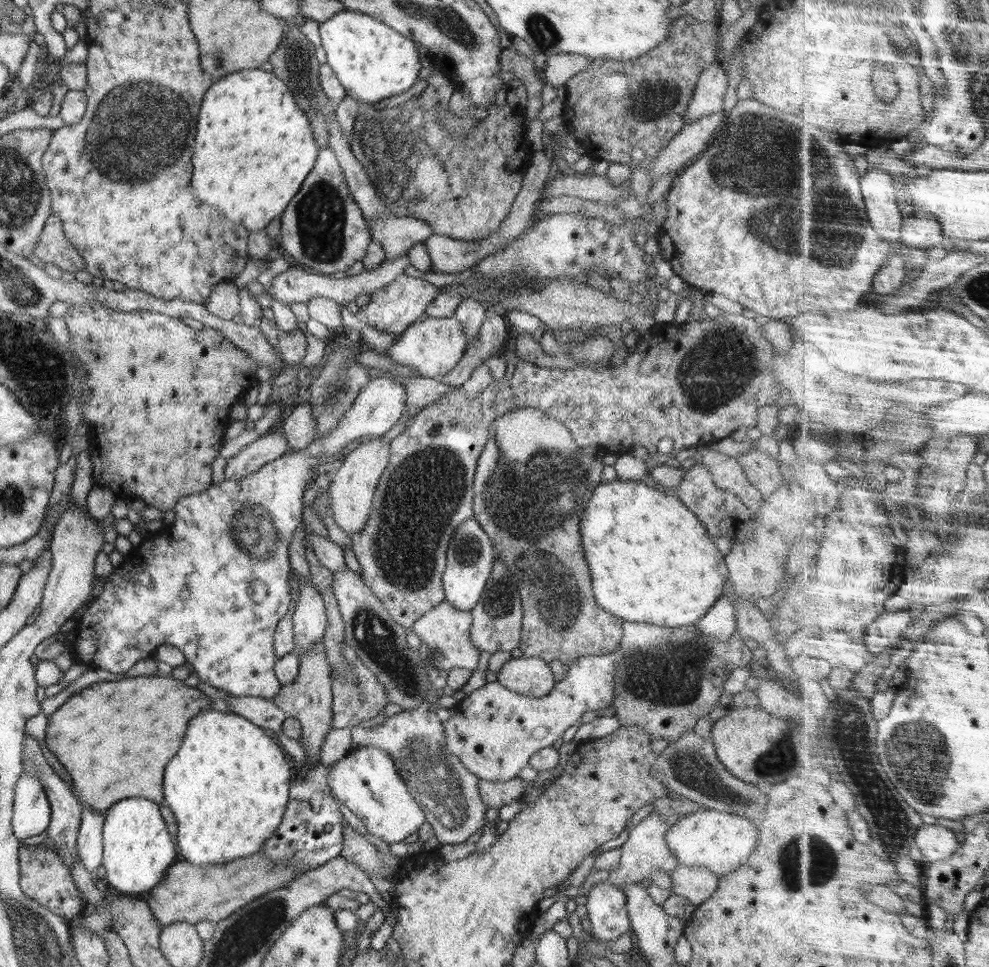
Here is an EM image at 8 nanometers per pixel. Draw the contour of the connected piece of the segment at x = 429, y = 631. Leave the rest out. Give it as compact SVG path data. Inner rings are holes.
M444 601L440 606L434 606L422 618L418 618L410 627L410 631L421 638L424 656L428 666L449 671L451 668L465 668L475 671L480 660L480 650L474 648L470 640L472 615L470 612L456 610Z

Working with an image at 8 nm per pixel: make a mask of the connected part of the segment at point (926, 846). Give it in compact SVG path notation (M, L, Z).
M925 824L918 831L916 843L927 865L952 857L962 844L952 829L940 824Z

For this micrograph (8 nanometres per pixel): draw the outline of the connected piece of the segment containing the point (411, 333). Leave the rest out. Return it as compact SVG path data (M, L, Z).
M428 317L424 321L416 320L410 324L386 354L392 362L408 366L410 370L418 372L420 375L418 377L438 379L458 364L467 349L467 343L462 323L456 317Z

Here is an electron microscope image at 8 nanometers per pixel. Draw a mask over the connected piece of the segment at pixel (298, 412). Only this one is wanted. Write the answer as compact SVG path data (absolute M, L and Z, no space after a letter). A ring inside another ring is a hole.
M309 403L295 404L287 410L282 421L282 430L290 451L304 450L316 439L318 426Z

